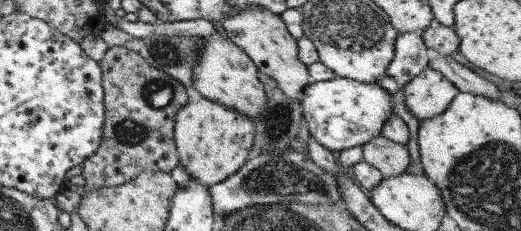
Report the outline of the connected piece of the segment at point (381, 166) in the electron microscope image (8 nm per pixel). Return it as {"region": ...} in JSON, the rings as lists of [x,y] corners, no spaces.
{"region":[[[379,135],[362,147],[364,160],[380,171],[383,178],[401,175],[408,171],[411,159],[406,145]]]}

